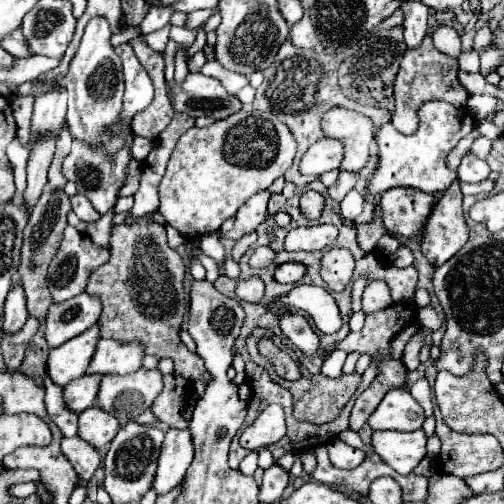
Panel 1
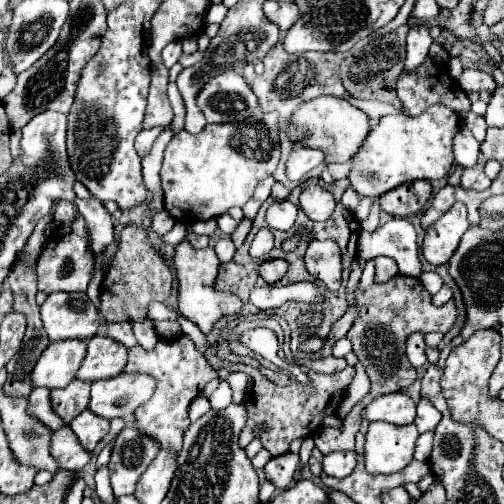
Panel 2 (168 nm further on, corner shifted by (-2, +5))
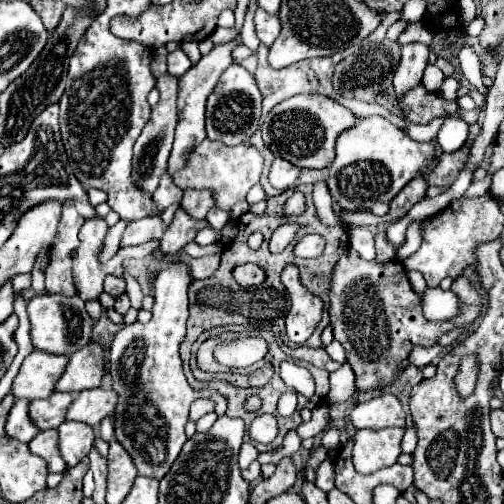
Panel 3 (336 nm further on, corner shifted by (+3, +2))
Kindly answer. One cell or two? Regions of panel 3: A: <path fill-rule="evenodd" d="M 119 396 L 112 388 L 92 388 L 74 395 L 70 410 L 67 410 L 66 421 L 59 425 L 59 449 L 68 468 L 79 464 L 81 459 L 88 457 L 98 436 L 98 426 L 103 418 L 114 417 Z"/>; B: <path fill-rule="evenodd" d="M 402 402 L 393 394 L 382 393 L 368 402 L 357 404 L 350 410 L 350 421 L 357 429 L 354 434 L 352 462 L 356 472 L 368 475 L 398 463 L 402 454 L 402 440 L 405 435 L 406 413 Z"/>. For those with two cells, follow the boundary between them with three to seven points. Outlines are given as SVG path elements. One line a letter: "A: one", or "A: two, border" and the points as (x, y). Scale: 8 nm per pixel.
A: two, border (66, 421), (71, 419), (83, 421), (96, 428)
B: two, border (403, 427), (387, 426), (378, 429), (365, 427), (357, 431)

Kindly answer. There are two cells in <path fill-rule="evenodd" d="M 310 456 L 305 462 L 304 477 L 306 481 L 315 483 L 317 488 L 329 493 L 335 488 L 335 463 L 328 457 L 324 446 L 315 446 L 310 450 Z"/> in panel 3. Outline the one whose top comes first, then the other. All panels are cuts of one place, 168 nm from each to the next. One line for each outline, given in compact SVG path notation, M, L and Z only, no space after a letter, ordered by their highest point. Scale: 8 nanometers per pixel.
M315 446L313 450L310 450L310 456L305 462L305 473L304 477L306 481L314 483L316 481L316 470L321 465L323 460L326 460L328 457L328 451L324 448L324 446Z
M327 457L321 462L321 465L316 470L316 481L314 482L317 488L323 492L329 493L335 488L335 463L334 459Z

